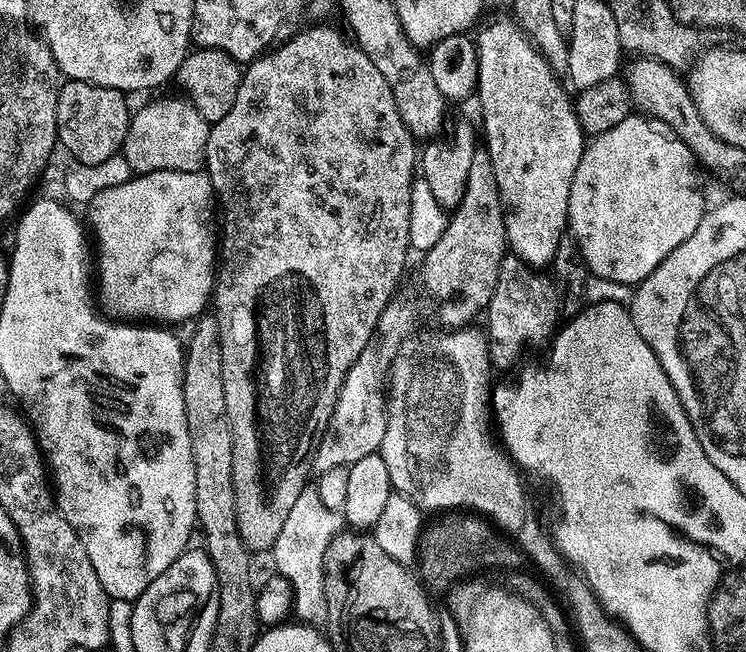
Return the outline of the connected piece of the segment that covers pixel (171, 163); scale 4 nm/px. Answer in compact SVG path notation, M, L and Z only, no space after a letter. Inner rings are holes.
M187 99L152 100L145 108L131 113L128 133L124 139L122 157L133 173L174 170L198 172L205 163L204 147L208 141L210 125Z

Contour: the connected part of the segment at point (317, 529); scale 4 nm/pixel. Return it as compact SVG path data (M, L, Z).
M307 481L294 500L282 530L274 545L274 558L281 577L288 581L293 592L295 617L309 627L325 627L328 623L328 606L324 598L323 560L329 542L345 527L345 518L339 510L325 506L320 499L315 481Z

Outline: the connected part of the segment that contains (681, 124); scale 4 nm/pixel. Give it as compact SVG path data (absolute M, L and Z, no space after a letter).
M639 57L635 60L637 61L632 71L626 75L626 83L631 90L632 102L637 111L666 122L674 130L676 137L695 154L699 165L712 172L716 166L716 156L724 156L724 148L729 144L713 135L701 119L688 92L687 83L673 69L652 57Z

